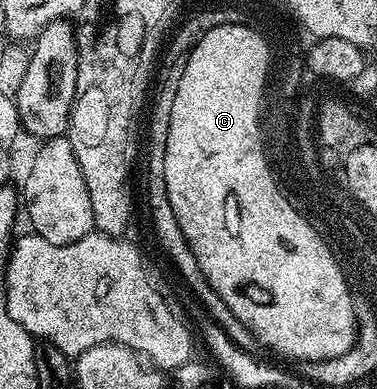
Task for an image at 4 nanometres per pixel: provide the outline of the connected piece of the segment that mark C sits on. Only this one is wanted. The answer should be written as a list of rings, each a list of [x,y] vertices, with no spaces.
[[[218,28],[216,34],[203,36],[200,50],[192,54],[192,62],[186,67],[184,82],[178,84],[176,94],[176,110],[174,121],[170,123],[168,153],[168,185],[166,192],[170,200],[170,208],[174,208],[174,216],[178,216],[178,224],[182,228],[182,236],[190,244],[190,252],[198,260],[198,268],[202,268],[202,276],[222,296],[226,308],[246,324],[248,331],[256,337],[261,347],[269,346],[276,354],[284,358],[297,358],[304,364],[324,361],[327,358],[338,358],[350,350],[356,343],[357,324],[353,293],[346,281],[338,261],[329,250],[320,250],[320,242],[312,242],[312,234],[304,234],[304,226],[296,226],[296,218],[288,218],[288,210],[280,210],[280,194],[272,194],[272,186],[264,186],[264,178],[256,178],[256,97],[264,82],[264,61],[268,52],[268,41],[259,42],[256,34],[248,34],[246,28]]]

